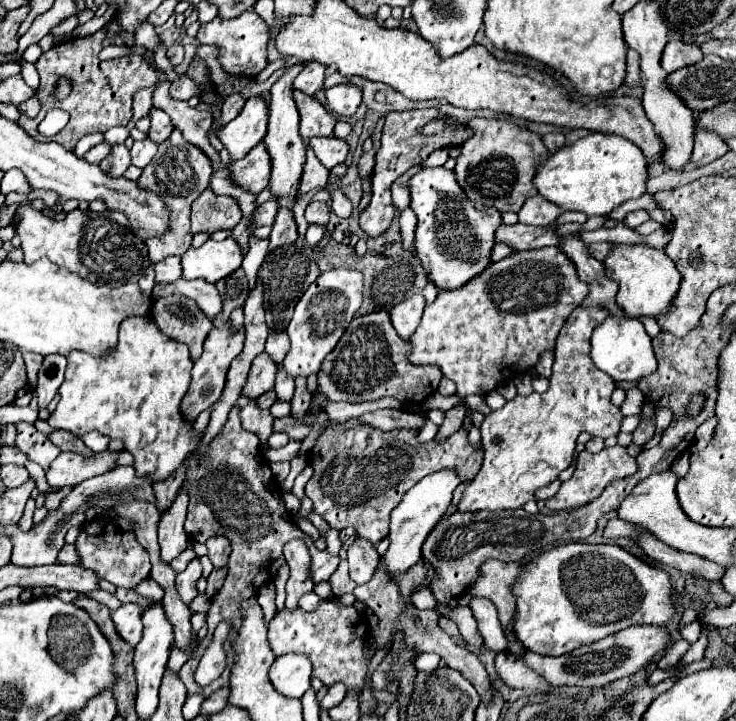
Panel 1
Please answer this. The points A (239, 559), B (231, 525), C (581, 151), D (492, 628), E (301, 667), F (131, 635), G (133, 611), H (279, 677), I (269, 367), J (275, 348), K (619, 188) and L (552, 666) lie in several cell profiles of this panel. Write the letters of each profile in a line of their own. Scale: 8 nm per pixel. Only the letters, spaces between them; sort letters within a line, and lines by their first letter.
A B
C K
D
E H
F G
I
J
L

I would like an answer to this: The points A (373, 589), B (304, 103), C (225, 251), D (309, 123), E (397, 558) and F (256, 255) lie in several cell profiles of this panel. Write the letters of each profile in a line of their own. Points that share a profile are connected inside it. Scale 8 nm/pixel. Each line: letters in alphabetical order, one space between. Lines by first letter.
A
B D
C
E
F

